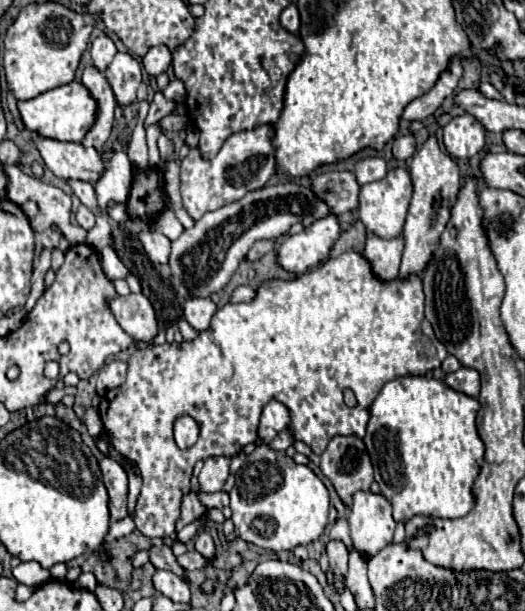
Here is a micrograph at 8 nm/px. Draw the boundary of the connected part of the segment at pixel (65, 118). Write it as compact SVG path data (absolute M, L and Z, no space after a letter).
M70 82L64 86L58 86L54 90L48 90L32 100L20 100L18 112L24 122L24 128L28 132L36 132L42 138L52 140L64 140L64 142L80 142L84 134L90 130L96 118L96 102L88 94L88 90L80 82Z

